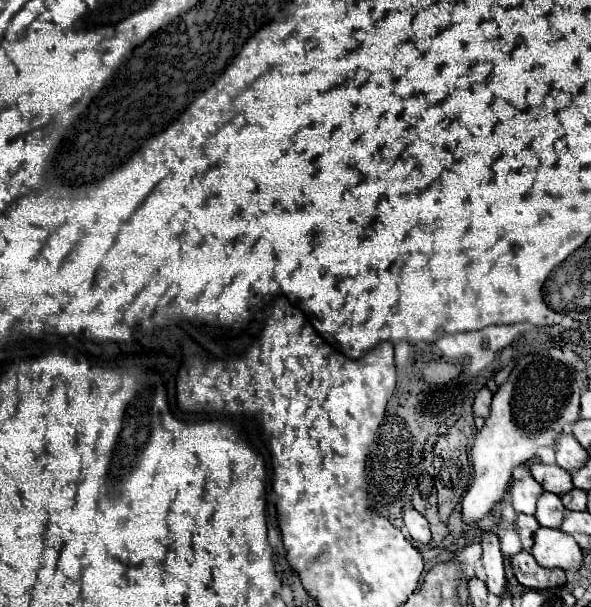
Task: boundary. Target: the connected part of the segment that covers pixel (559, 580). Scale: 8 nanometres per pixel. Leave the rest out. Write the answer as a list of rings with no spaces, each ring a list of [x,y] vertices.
[[[522,551],[522,553],[514,555],[512,557],[512,567],[514,567],[514,575],[516,575],[518,583],[528,587],[528,589],[542,591],[542,589],[560,587],[560,585],[566,583],[564,571],[540,567],[528,551]]]

